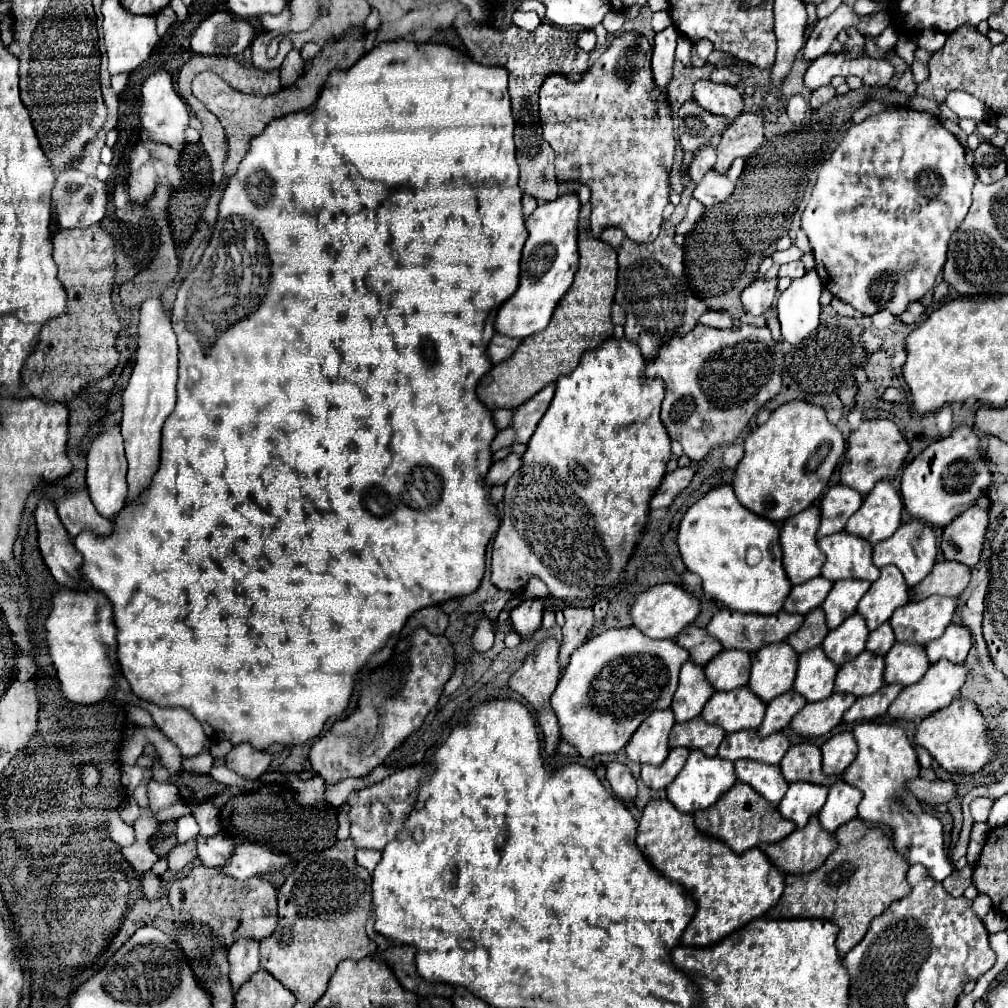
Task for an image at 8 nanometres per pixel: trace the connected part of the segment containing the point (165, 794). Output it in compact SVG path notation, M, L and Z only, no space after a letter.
M150 781L148 783L148 799L150 799L150 809L156 813L160 809L166 809L166 807L178 803L180 801L180 793L178 793L176 785Z

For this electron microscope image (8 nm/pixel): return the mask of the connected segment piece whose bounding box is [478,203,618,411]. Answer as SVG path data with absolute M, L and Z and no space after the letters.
M590 203L580 207L580 223L578 223L578 251L580 251L580 267L576 279L572 283L572 291L564 295L560 307L556 307L556 315L552 315L552 323L522 341L516 353L494 365L492 371L482 377L478 385L478 399L490 409L516 409L520 403L528 401L536 391L554 383L560 375L568 375L580 363L582 353L598 349L602 341L612 337L612 303L616 293L616 251L608 247L608 243L592 237L590 231Z

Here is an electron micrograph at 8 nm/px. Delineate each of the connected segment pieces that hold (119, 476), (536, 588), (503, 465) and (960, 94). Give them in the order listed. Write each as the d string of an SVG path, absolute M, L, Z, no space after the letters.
M106 427L90 445L88 451L88 473L86 473L86 483L88 483L88 495L106 519L114 521L120 509L126 505L126 457L124 457L124 445L122 445L122 435L118 427Z
M530 579L522 599L546 599L548 597L548 587L544 587L544 583L540 583L540 579Z
M510 453L506 459L500 459L490 467L486 481L490 485L504 485L518 471L520 465L522 465L522 455Z
M952 91L946 97L946 105L958 115L958 119L974 119L974 121L986 121L992 117L990 107L986 107L980 99L964 93L964 91Z

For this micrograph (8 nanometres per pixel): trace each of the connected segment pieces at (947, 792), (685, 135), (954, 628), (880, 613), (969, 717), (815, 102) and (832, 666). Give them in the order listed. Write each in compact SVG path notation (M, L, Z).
M912 779L906 783L908 793L918 797L920 801L926 801L930 805L948 803L956 795L956 785L952 781L924 781L924 779Z
M686 101L680 111L680 145L684 151L698 151L704 147L714 131L724 131L728 125L718 115L710 115L698 103Z
M950 623L942 637L930 641L926 645L926 653L930 663L936 663L938 659L948 659L952 663L964 663L968 651L972 649L972 633L968 627Z
M886 565L878 581L866 591L858 603L858 613L866 619L868 629L874 631L880 623L888 621L892 613L908 603L908 585L896 565Z
M956 697L944 711L936 711L928 719L924 719L918 725L916 743L924 745L928 749L928 753L948 773L974 775L984 765L988 765L992 759L1000 757L996 741L992 741L988 737L988 727L986 727L986 721L984 721L982 713L976 709L976 705L972 701L962 699L962 697Z
M822 85L822 87L818 87L816 91L812 91L810 107L812 107L812 109L818 109L820 105L828 103L834 95L836 95L836 93L834 93L834 87L832 87L832 85Z
M814 647L800 655L794 689L806 697L806 701L822 701L834 693L838 665L826 657L820 647Z

